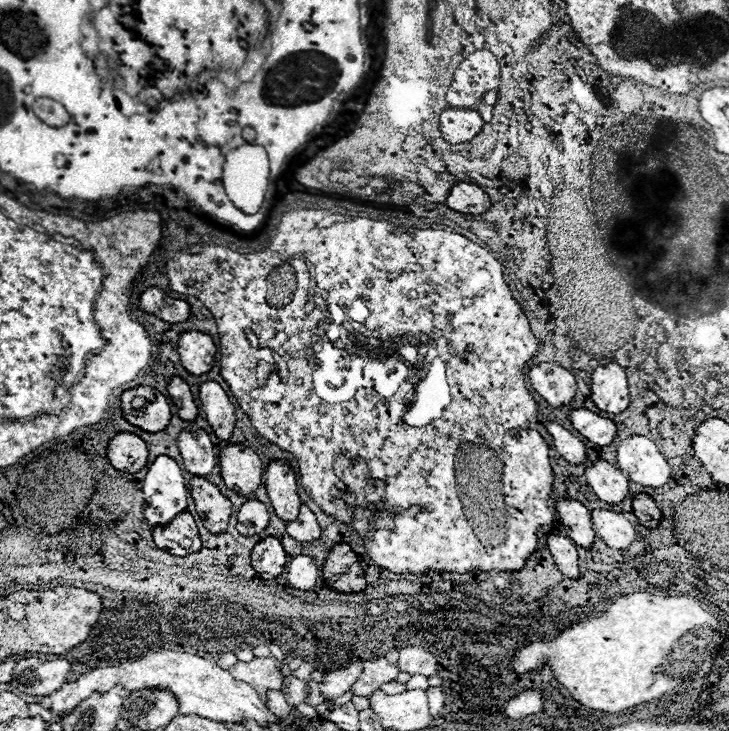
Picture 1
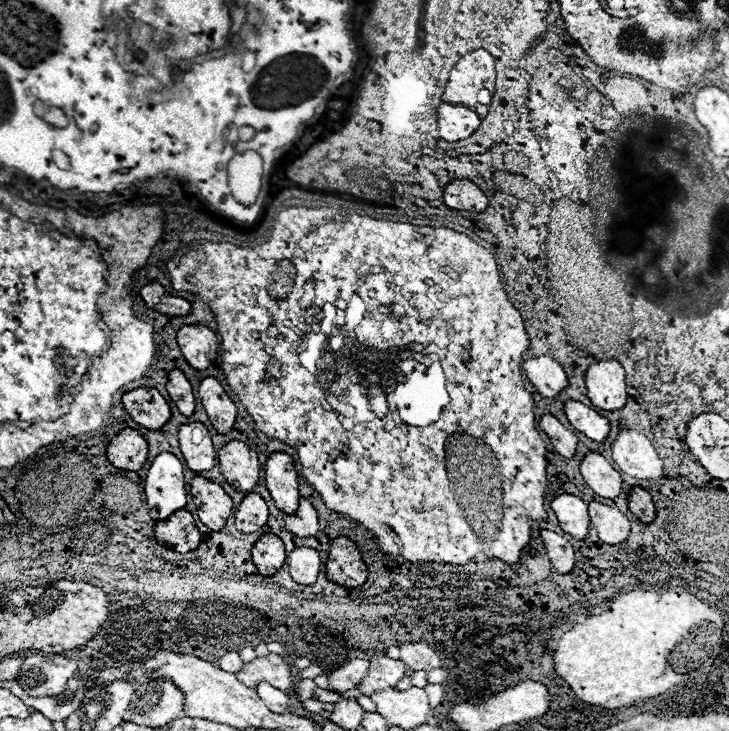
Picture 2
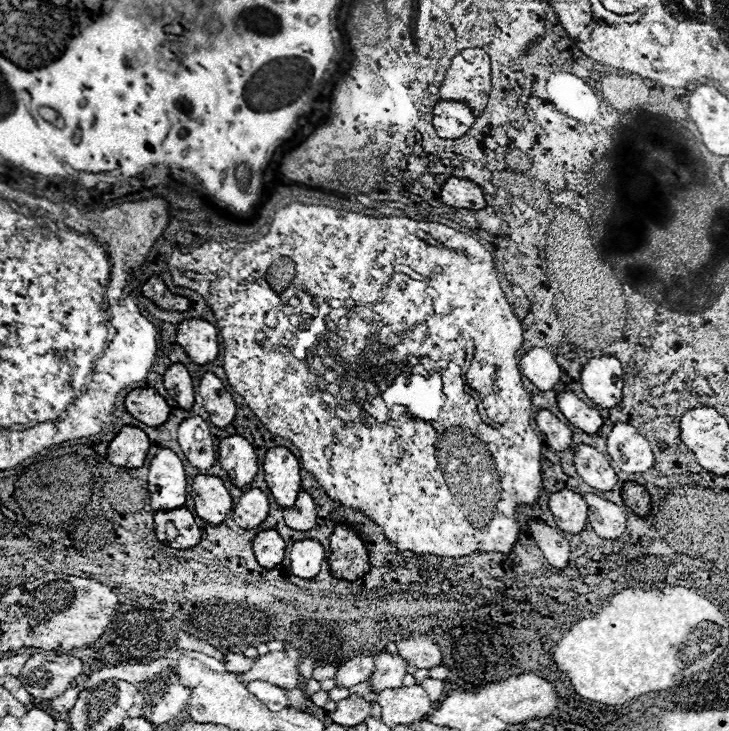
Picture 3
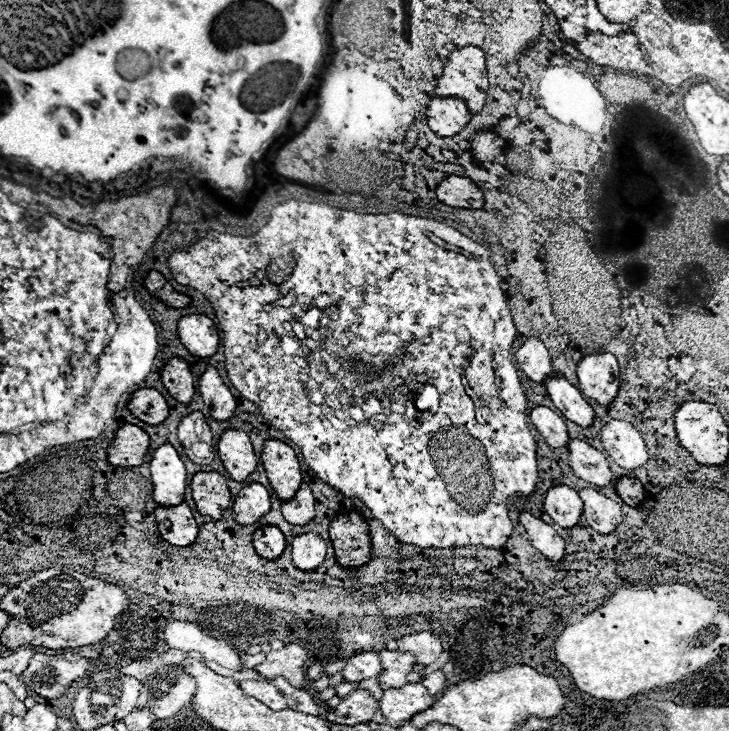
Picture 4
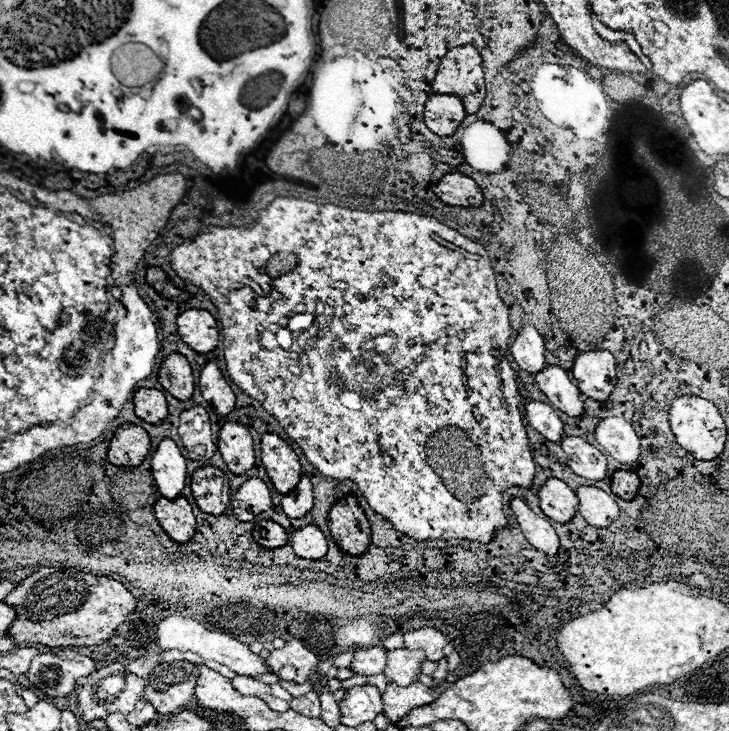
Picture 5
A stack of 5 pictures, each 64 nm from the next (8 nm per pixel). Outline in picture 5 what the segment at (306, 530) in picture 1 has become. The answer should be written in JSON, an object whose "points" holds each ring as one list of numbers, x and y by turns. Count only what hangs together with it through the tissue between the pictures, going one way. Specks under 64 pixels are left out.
{"points":[[302,474,296,490,292,490,292,494,284,494,282,496,282,512,288,518,304,518,312,510,312,504,314,504,312,484]]}

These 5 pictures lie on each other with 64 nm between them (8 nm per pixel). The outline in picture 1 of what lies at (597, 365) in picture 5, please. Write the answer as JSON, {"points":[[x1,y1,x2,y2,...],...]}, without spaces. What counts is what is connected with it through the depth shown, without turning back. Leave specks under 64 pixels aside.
{"points":[[616,362,598,366,592,372,592,400,594,404,610,414,620,414,630,406,630,390,626,372]]}

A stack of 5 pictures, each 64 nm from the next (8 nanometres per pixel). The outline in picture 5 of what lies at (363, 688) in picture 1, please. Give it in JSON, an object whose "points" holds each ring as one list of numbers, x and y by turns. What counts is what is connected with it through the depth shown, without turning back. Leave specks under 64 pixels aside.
{"points":[[390,650,386,658,386,682,388,684,398,684,398,686,408,686,416,680,416,674,420,672,420,664,424,662,424,654,420,650]]}

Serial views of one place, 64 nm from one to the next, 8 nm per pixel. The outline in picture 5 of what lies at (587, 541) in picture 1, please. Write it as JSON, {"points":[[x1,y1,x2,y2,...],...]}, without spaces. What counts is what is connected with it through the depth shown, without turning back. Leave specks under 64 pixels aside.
{"points":[[550,478,540,488,540,508,548,518,568,524,578,512,578,496,562,480]]}

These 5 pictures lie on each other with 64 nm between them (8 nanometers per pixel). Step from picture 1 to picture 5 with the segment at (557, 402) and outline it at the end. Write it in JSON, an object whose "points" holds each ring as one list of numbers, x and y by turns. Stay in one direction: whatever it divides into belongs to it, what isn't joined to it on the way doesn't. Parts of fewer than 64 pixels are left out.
{"points":[[526,324,520,330,510,352,512,352,512,358,516,360,516,364,532,376,536,376,538,372,542,372,548,366,546,358,544,358,544,340,536,332,536,328,532,328,530,324]]}

